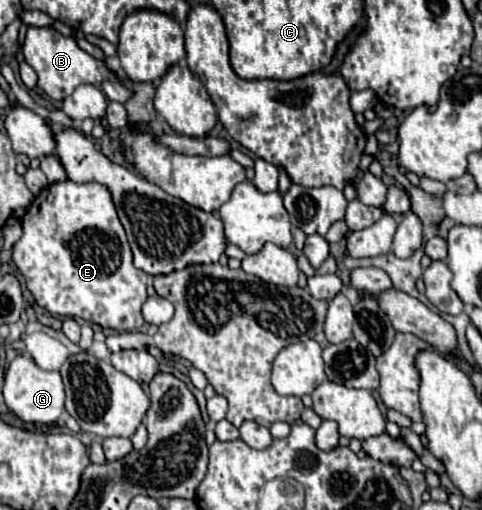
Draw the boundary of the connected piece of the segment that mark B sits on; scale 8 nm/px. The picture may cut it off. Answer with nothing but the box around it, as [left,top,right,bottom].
[21,27,115,101]

